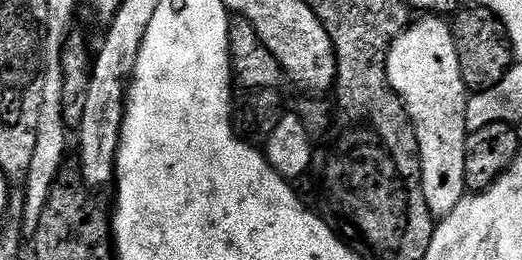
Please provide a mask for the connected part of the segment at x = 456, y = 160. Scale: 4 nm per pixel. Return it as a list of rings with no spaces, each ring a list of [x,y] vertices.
[[[442,16],[419,19],[419,22],[411,21],[391,44],[386,58],[386,79],[401,98],[414,125],[422,161],[424,200],[435,219],[441,220],[468,193],[464,172],[468,87],[460,72],[451,23]]]

